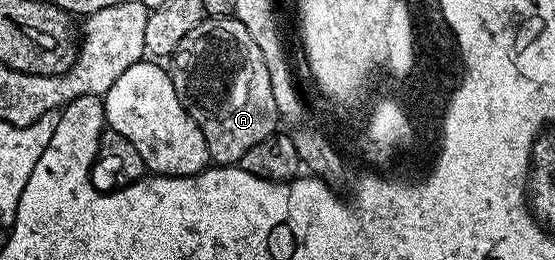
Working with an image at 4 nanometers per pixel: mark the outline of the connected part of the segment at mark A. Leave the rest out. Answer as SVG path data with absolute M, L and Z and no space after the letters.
M210 16L202 20L199 26L195 26L195 30L191 30L191 34L187 34L183 38L183 42L179 42L176 52L171 57L171 63L173 63L171 75L175 86L175 94L179 94L179 102L183 102L189 117L197 123L199 130L203 130L203 138L207 142L209 159L214 165L236 165L243 158L243 154L247 154L247 150L251 150L251 146L256 146L258 142L263 142L263 138L267 138L278 131L279 113L275 102L275 94L271 94L271 74L267 74L267 62L263 62L263 53L259 51L259 46L255 46L255 38L251 38L251 34L247 34L247 26L243 26L243 22L239 22L233 16Z

